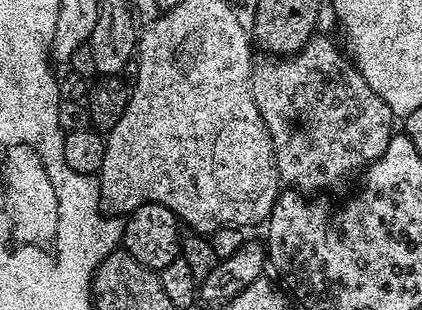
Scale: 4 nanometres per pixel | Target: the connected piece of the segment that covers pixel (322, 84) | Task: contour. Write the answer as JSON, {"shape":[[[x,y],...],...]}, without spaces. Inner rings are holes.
{"shape":[[[317,34],[294,55],[264,58],[261,64],[259,61],[252,69],[254,102],[270,130],[280,183],[289,189],[332,188],[356,171],[359,173],[367,169],[383,154],[393,138],[394,117],[390,106],[386,106],[386,102],[382,102],[382,98],[370,90],[366,78],[362,78],[355,63],[341,52],[323,34]]]}

